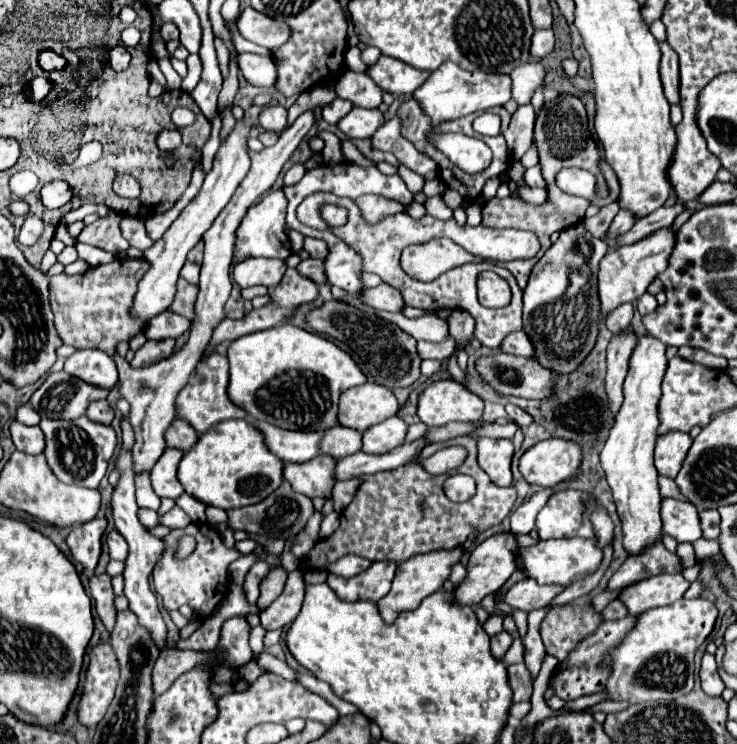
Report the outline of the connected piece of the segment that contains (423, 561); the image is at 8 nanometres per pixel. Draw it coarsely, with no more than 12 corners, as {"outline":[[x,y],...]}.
{"outline":[[463,548],[413,556],[397,566],[379,604],[387,624],[449,580]]}

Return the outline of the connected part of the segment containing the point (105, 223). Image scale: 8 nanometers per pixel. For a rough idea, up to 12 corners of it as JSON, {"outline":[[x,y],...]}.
{"outline":[[111,210],[85,226],[77,240],[125,252],[121,214]]}

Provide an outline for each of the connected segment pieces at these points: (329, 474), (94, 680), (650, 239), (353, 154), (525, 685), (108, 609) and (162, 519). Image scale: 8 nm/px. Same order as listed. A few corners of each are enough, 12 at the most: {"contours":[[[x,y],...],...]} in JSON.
{"contours":[[[335,458],[285,464],[285,480],[309,498],[329,498]],[[107,642],[89,654],[79,724],[103,720],[119,682],[119,662]],[[675,230],[609,250],[599,266],[603,316],[635,302],[667,268]],[[343,140],[341,148],[349,162],[361,166],[373,164],[351,144],[351,140]],[[509,664],[513,702],[531,698],[531,674],[525,664]],[[107,574],[91,576],[89,590],[105,628],[115,624],[113,588]],[[179,506],[163,516],[159,524],[167,528],[185,528],[189,516]]]}

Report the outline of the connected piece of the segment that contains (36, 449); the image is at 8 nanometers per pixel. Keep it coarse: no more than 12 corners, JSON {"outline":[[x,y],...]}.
{"outline":[[13,420],[11,436],[17,450],[41,454],[45,436],[39,426]]}

